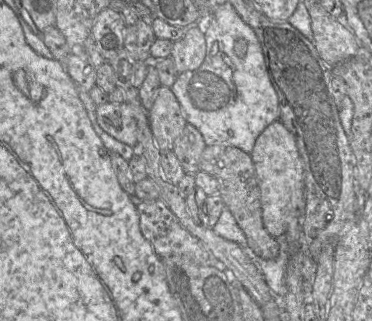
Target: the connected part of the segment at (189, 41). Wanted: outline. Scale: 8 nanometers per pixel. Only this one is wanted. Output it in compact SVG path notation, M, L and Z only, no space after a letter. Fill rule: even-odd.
M196 26L190 27L184 36L172 45L170 57L174 61L176 71L180 74L196 70L205 59L205 36Z

